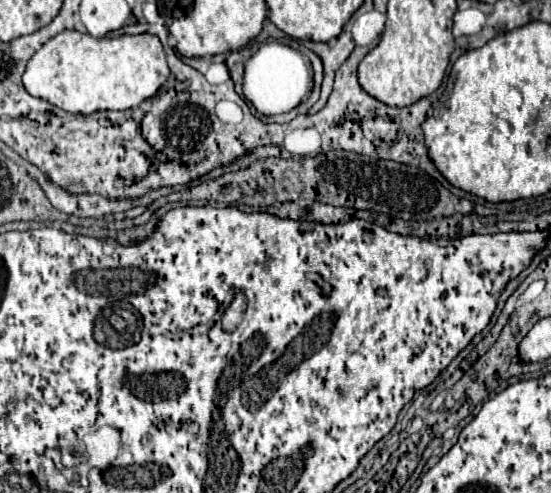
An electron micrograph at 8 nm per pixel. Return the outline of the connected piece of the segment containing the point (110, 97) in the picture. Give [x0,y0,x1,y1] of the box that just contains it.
[22,31,168,113]

